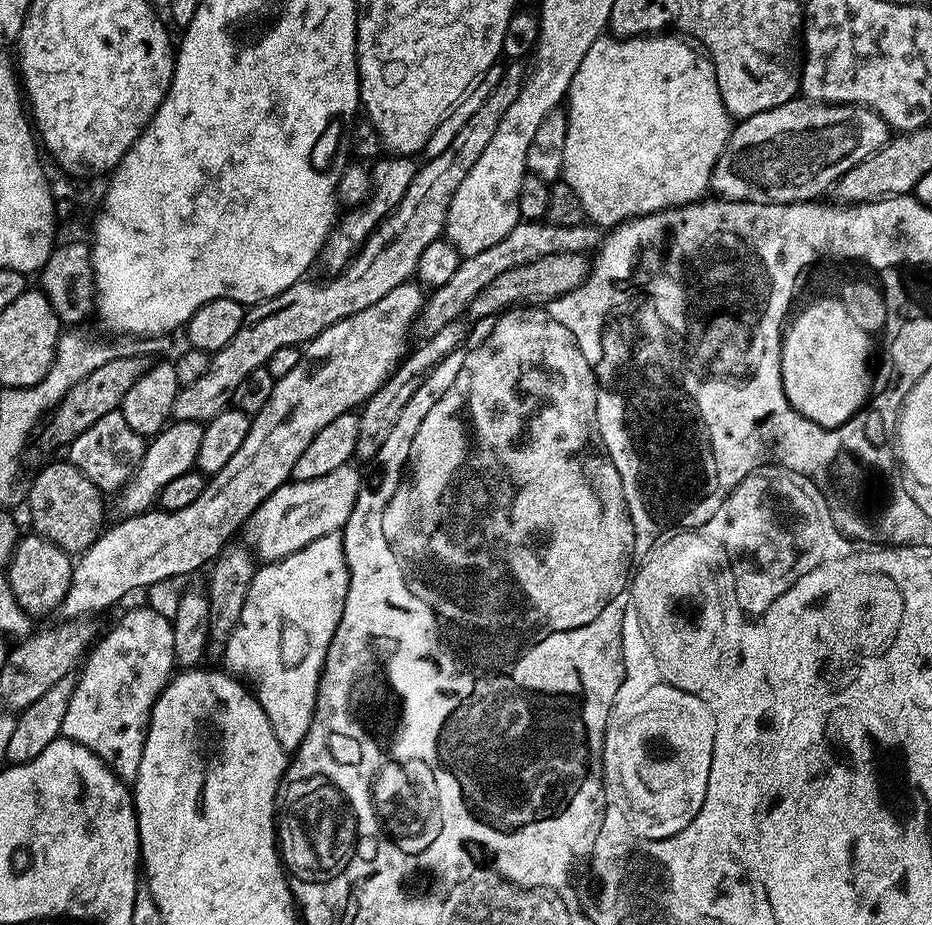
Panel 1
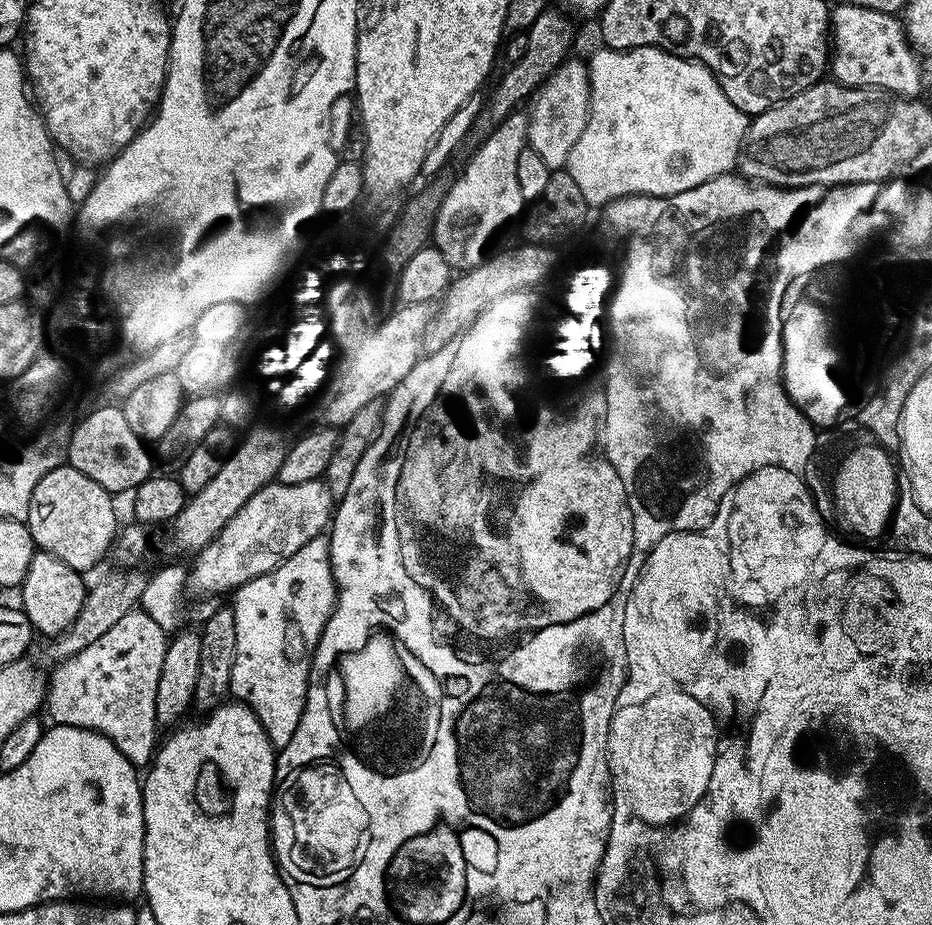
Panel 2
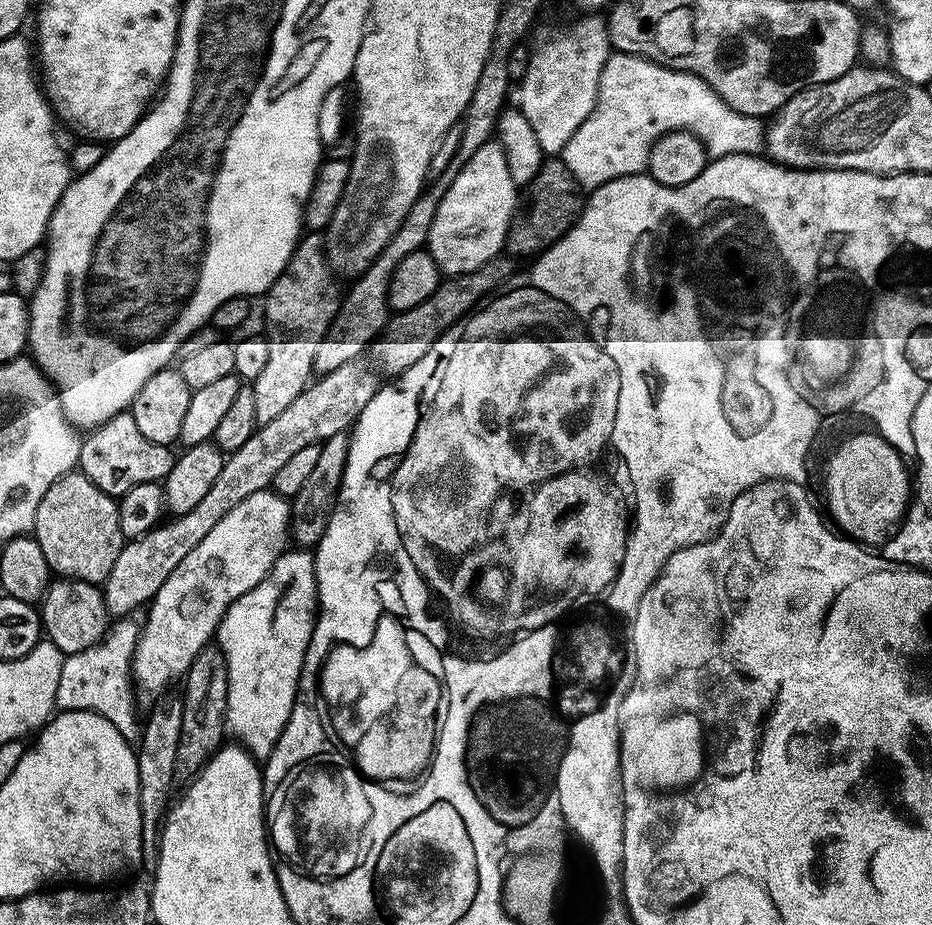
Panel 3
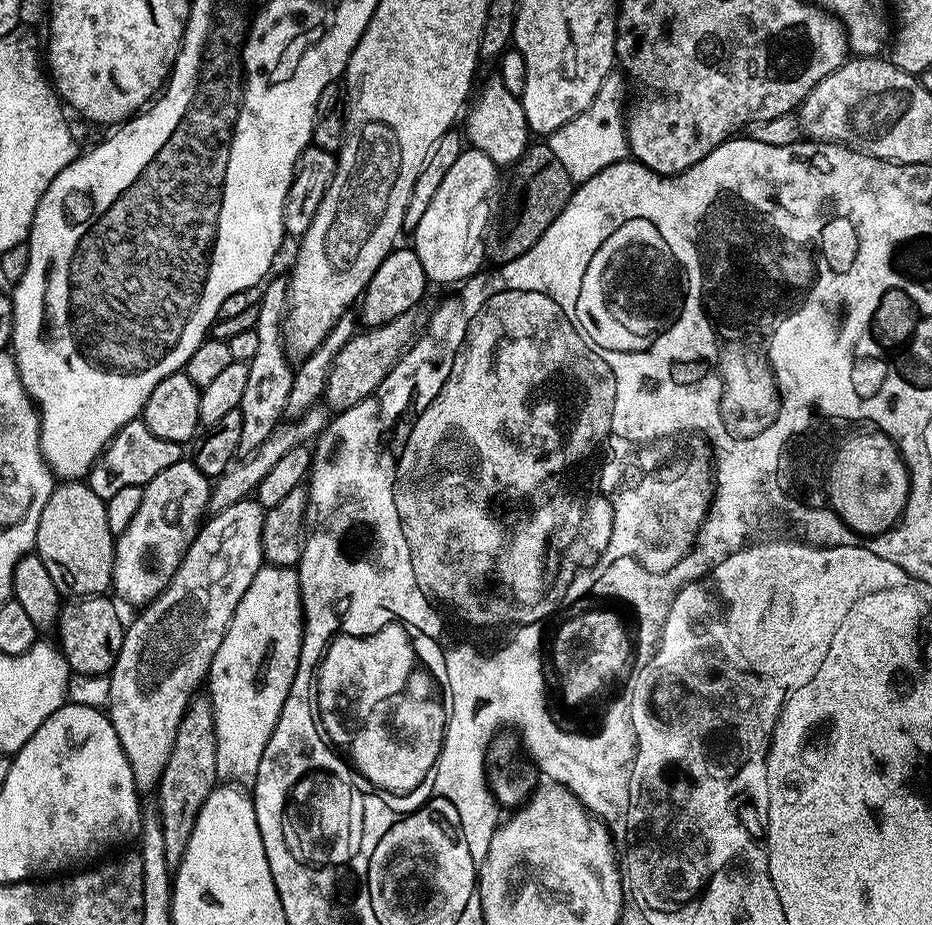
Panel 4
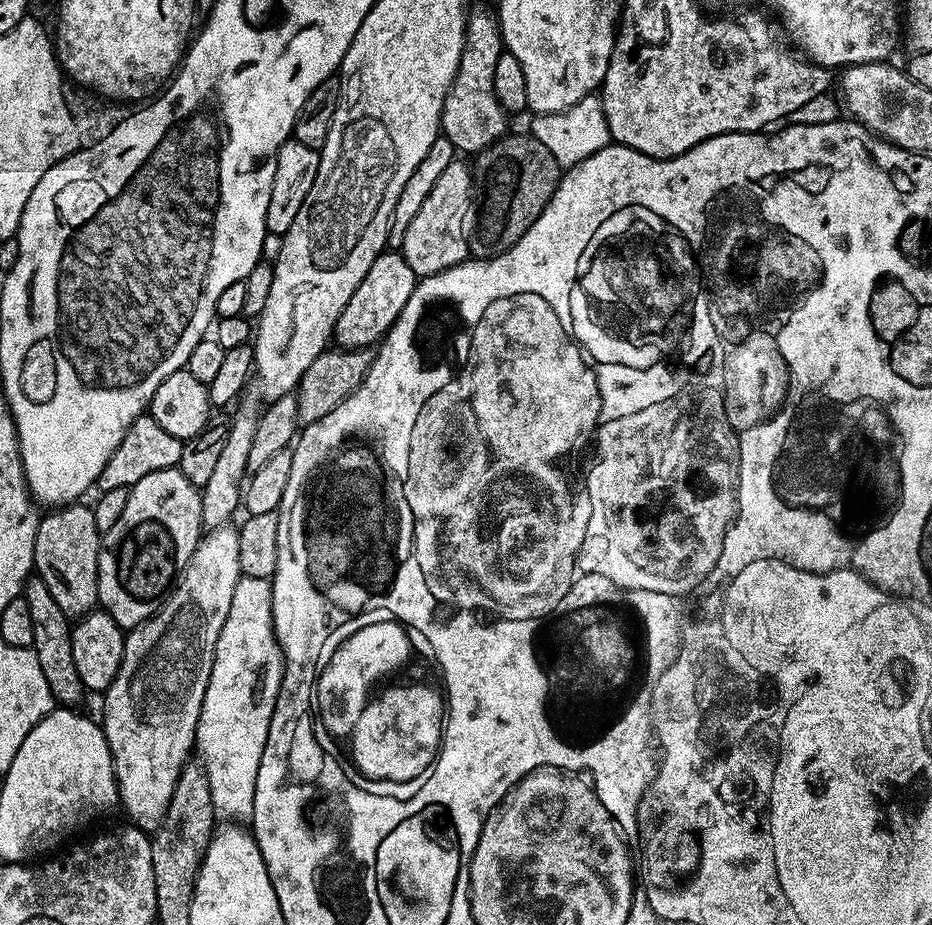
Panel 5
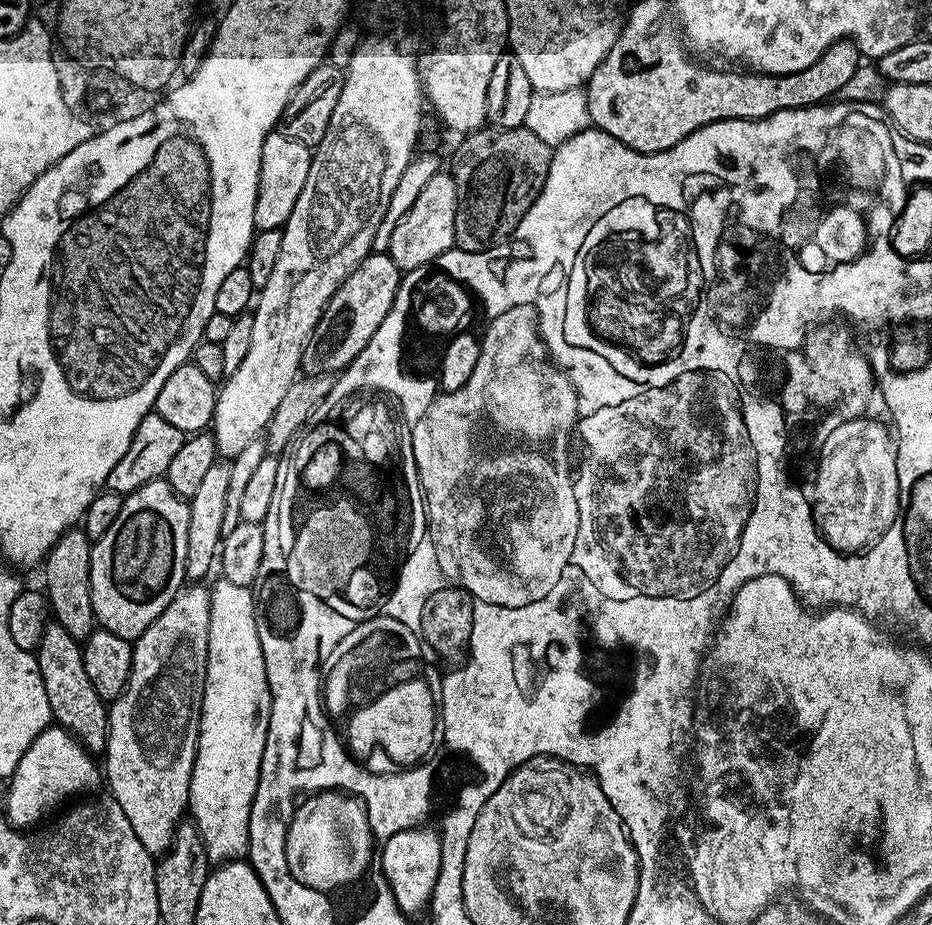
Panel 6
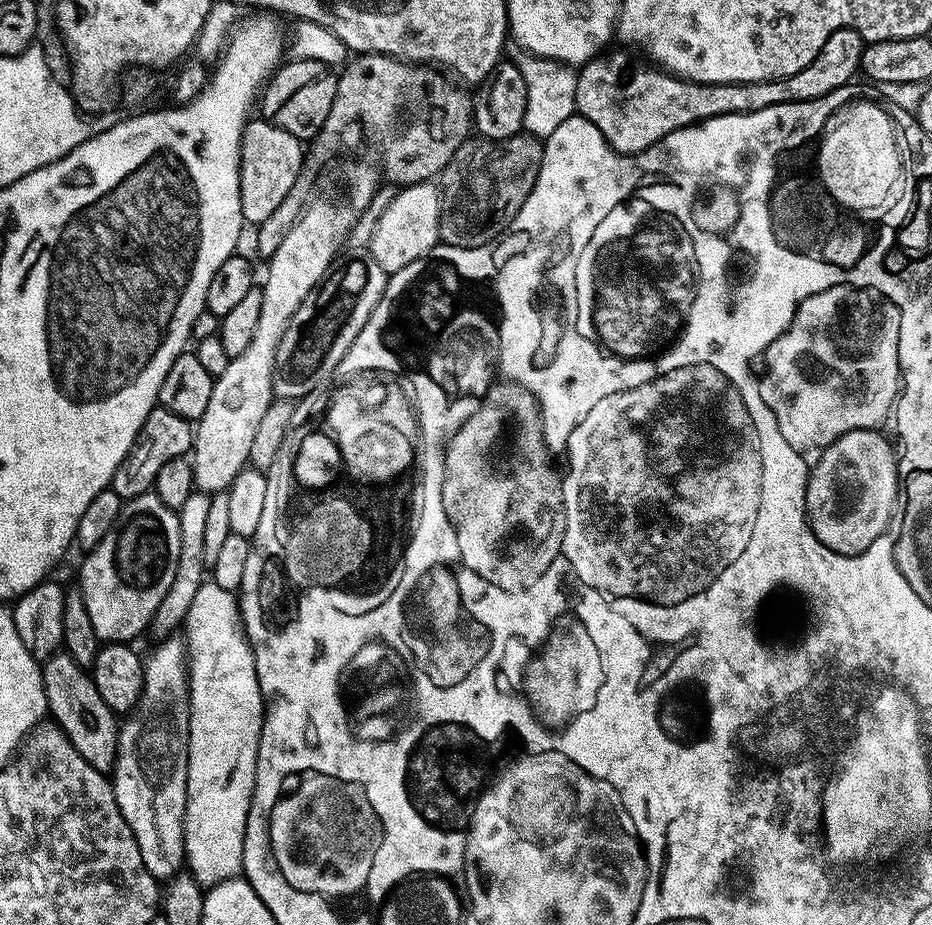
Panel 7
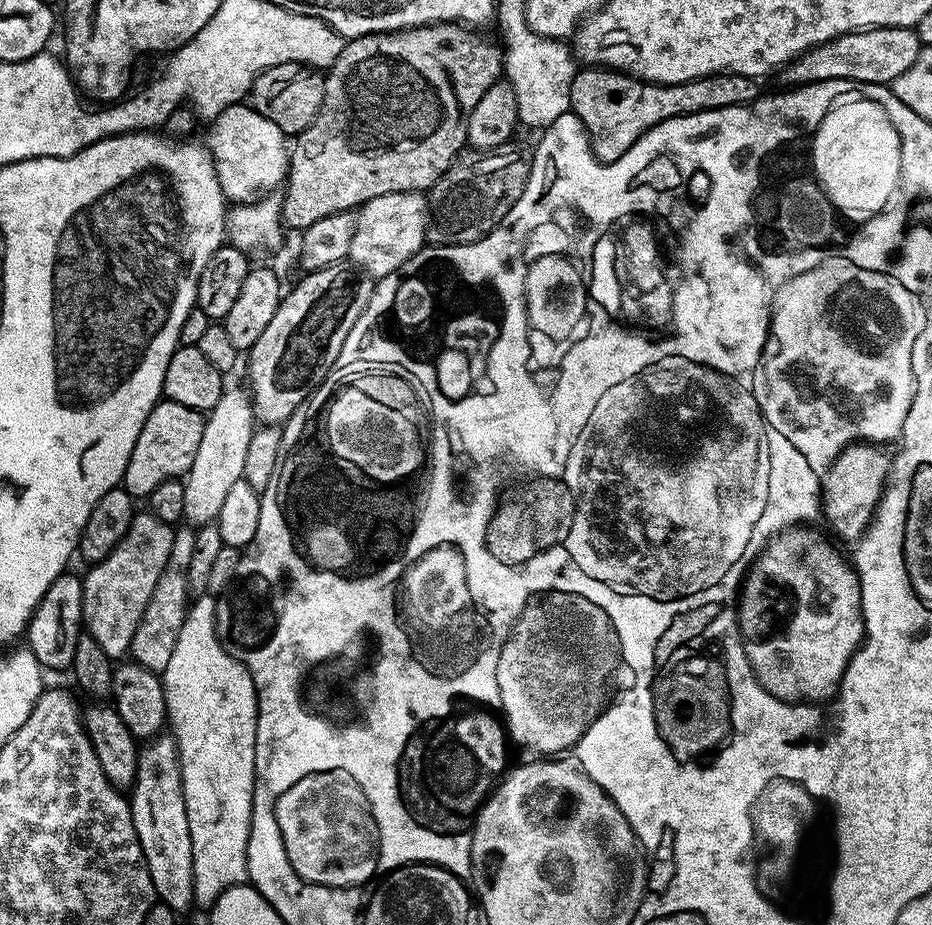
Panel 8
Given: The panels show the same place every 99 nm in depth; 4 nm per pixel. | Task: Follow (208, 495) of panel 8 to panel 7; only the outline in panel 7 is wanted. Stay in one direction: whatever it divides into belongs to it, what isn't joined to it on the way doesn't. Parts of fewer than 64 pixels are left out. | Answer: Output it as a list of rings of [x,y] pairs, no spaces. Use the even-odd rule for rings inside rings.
[[[348,160],[328,180],[319,181],[314,195],[304,205],[295,226],[282,238],[282,246],[267,261],[268,277],[262,283],[262,315],[250,346],[240,356],[229,359],[226,370],[212,381],[210,403],[194,428],[191,462],[199,491],[215,494],[228,489],[234,478],[248,464],[250,446],[258,431],[262,414],[273,402],[272,375],[276,369],[276,351],[282,334],[294,318],[298,306],[328,275],[344,239],[368,208],[380,188],[382,172],[364,160]]]

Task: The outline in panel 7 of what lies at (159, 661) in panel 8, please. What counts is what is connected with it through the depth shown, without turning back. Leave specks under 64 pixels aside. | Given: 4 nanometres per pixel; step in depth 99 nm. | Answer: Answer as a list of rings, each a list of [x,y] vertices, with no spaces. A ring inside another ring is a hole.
[[[194,490],[178,509],[178,570],[174,570],[174,582],[170,590],[166,590],[166,598],[162,598],[158,610],[154,610],[150,632],[151,635],[156,635],[156,638],[167,638],[183,625],[190,605],[198,595],[198,586],[206,583],[203,538],[211,501],[212,496],[209,493]]]

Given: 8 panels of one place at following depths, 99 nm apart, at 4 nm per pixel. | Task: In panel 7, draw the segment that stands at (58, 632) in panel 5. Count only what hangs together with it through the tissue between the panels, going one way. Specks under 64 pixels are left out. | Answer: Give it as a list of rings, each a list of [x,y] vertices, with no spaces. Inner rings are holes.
[[[61,650],[54,653],[50,659],[43,661],[44,693],[48,703],[51,719],[70,738],[74,750],[94,766],[94,770],[105,774],[111,773],[116,767],[118,754],[118,738],[120,724],[117,713],[106,706],[102,694],[98,694],[98,686],[94,686],[91,675],[77,660],[70,658],[67,652]]]

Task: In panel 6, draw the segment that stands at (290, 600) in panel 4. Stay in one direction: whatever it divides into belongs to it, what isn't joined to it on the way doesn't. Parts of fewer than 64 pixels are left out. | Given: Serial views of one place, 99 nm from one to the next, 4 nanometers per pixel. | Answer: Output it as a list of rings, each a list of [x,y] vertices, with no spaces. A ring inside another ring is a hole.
[[[217,579],[216,585],[211,585],[212,601],[210,602],[210,622],[208,623],[208,657],[206,658],[206,678],[204,679],[204,693],[200,707],[200,737],[196,743],[196,757],[190,778],[188,791],[188,808],[191,819],[197,830],[202,834],[202,842],[206,846],[206,854],[213,865],[224,864],[227,860],[244,860],[248,854],[248,839],[250,838],[250,810],[254,802],[254,794],[258,790],[258,778],[262,766],[262,750],[266,746],[266,730],[270,722],[270,706],[272,705],[272,691],[266,678],[266,662],[262,658],[262,642],[258,642],[256,629],[256,597],[252,588],[234,586],[234,582]]]

